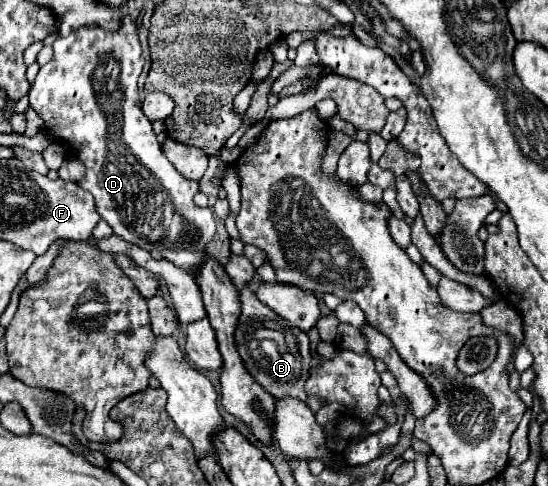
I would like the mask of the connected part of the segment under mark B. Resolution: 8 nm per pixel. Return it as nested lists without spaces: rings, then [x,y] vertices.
[[[249,288],[241,292],[241,318],[235,330],[235,342],[237,350],[251,372],[251,376],[275,398],[297,398],[305,400],[305,382],[309,374],[309,338],[305,332],[293,326],[281,316],[277,316],[269,306],[265,306]]]

